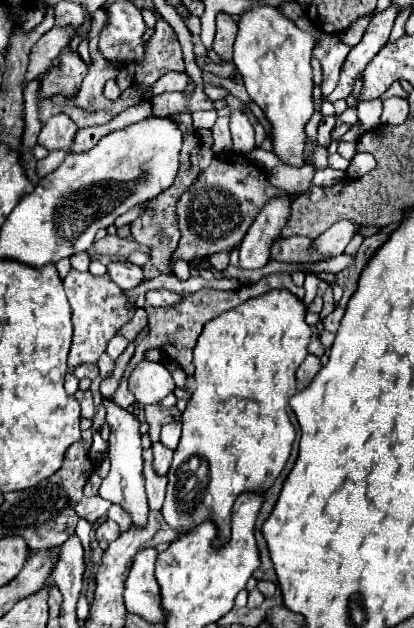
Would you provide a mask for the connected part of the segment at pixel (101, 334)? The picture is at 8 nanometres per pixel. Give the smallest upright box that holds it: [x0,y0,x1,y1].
[64,270,136,372]

